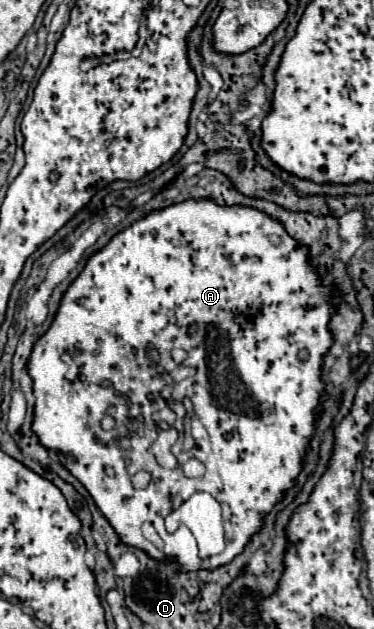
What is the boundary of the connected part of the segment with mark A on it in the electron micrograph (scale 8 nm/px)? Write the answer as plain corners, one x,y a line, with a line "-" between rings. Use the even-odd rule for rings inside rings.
181,201
147,213
131,227
113,235
103,249
87,259
83,271
63,293
53,325
35,341
27,361
35,395
31,429
45,449
59,451
63,457
73,455
73,459
63,465
89,491
125,545
137,547
149,553
149,557
157,557
157,561
161,561
161,557
177,557
185,573
227,565
233,557
243,553
251,537
263,529
267,513
297,485
303,461
311,451
309,443
321,417
317,409
321,405
321,391
325,389
321,379
323,355
335,341
329,329
335,313
331,305
333,295
335,287
321,285
317,269
309,269
309,253
297,249
297,241
285,233
281,221
273,221
273,217
259,209
217,205
217,201
-
151,343
161,355
161,367
173,369
175,363
169,357
169,349
181,347
187,351
185,367
195,369
191,377
173,383
173,399
181,401
181,397
187,395
195,407
191,423
195,447
183,457
203,461
207,471
199,479
183,477
181,469
163,469
155,457
145,451
157,437
147,393
159,393
165,385
163,375
157,375
155,365
147,357
147,345
-
61,353
69,353
81,369
81,377
75,383
65,379
-
111,371
115,385
101,385
111,379
-
107,417
115,421
113,429
103,429
-
221,463
229,465
229,469
225,471
-
141,469
149,471
153,479
149,487
137,491
131,485
131,475
-
193,491
211,493
223,507
227,547
221,555
199,559
195,537
185,527
179,527
175,533
167,533
163,527
163,519
169,511
-
143,521
151,521
161,533
165,549
157,549
141,535

